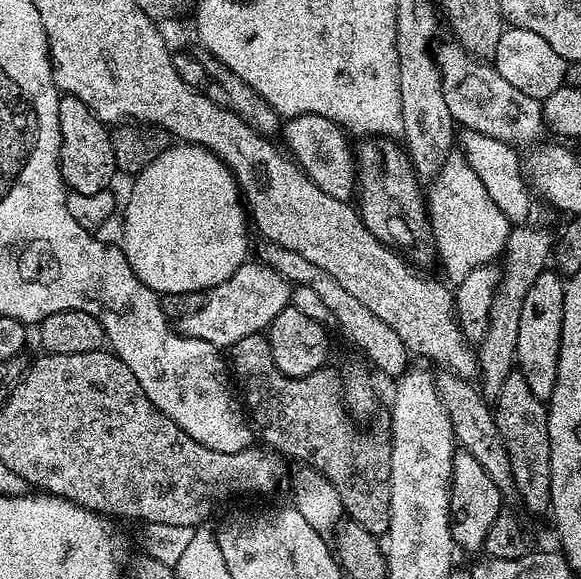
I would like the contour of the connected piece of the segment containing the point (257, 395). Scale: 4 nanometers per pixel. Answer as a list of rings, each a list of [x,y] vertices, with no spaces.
[[[255,332],[232,345],[230,372],[242,393],[242,400],[250,413],[251,423],[258,429],[259,439],[261,436],[265,440],[261,441],[281,457],[293,456],[294,459],[301,460],[298,461],[301,465],[313,468],[326,477],[344,500],[347,519],[358,522],[370,535],[377,538],[383,537],[390,526],[390,494],[392,493],[390,436],[387,431],[364,432],[361,436],[356,433],[355,426],[348,421],[349,413],[342,399],[342,380],[336,377],[332,366],[322,367],[314,374],[303,376],[300,380],[290,378],[282,370],[278,370],[278,366],[274,364],[267,335]]]

